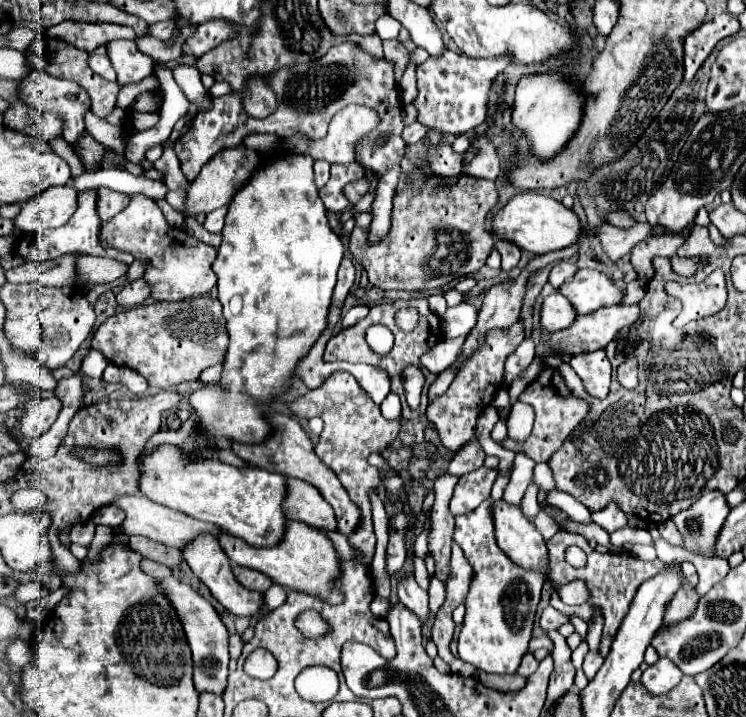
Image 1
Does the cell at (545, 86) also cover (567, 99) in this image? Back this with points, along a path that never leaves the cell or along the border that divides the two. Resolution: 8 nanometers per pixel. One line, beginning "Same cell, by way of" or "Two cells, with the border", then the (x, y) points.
Same cell, by way of (556, 93)

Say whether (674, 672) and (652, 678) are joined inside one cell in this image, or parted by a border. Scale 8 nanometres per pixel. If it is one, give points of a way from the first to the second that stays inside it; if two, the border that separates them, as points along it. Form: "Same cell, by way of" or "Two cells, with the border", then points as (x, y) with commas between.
Same cell, by way of (663, 676)

